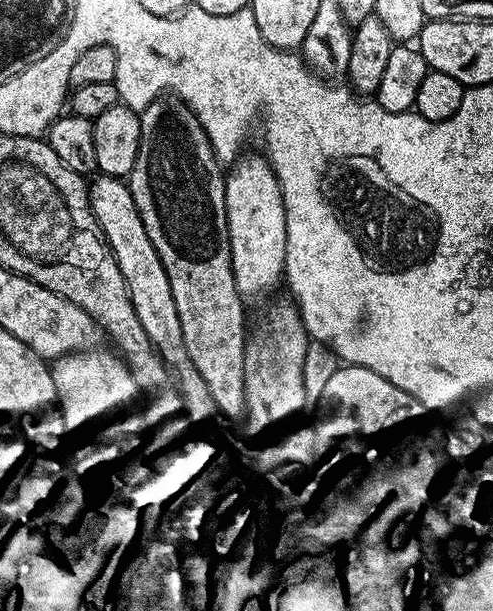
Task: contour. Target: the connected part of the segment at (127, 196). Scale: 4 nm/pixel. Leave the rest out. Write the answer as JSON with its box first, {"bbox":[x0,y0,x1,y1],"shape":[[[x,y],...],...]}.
{"bbox":[88,174,218,423],"shape":[[[99,174],[95,177],[97,178],[94,181],[92,179],[88,187],[90,210],[107,247],[117,259],[120,273],[124,275],[125,283],[129,287],[129,295],[132,297],[136,315],[144,326],[149,340],[158,351],[158,355],[174,374],[184,415],[192,421],[206,423],[214,415],[217,416],[218,410],[206,381],[196,370],[184,346],[172,287],[168,284],[167,274],[164,272],[163,263],[155,251],[155,246],[152,245],[152,241],[149,241],[148,233],[144,230],[143,221],[132,200],[130,188],[123,180],[112,178],[110,175]]]}

